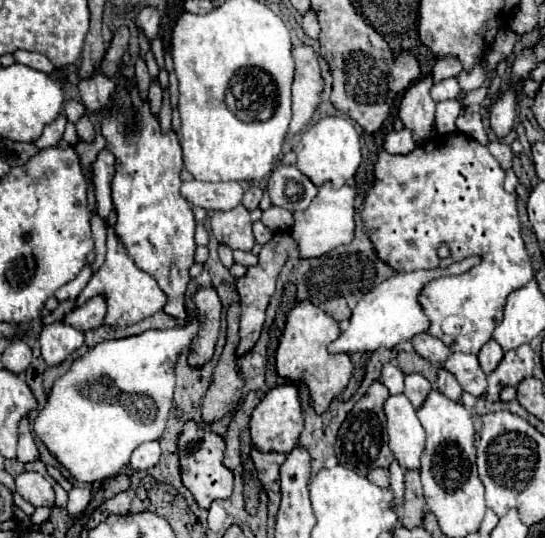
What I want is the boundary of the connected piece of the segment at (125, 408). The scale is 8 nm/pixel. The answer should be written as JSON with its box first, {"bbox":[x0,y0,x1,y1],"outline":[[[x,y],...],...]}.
{"bbox":[33,320,199,482],"outline":[[[193,320],[185,328],[149,330],[139,336],[107,340],[97,344],[83,358],[75,360],[65,376],[55,380],[47,406],[39,410],[39,416],[33,424],[37,438],[45,442],[51,454],[79,482],[95,482],[115,476],[123,466],[129,464],[129,458],[139,444],[161,438],[173,402],[173,386],[175,386],[173,368],[177,356],[189,350],[191,340],[197,336],[197,332],[199,332],[199,322]]]}

